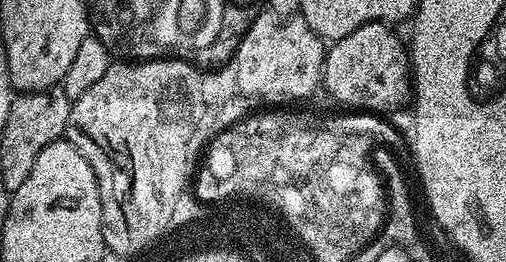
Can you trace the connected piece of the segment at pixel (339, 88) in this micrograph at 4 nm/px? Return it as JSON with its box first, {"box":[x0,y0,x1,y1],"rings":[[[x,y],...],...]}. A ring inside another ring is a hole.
{"box":[322,24,414,112],"rings":[[[369,24],[366,26],[359,26],[354,28],[354,32],[350,36],[345,38],[339,38],[337,42],[331,43],[327,47],[324,56],[324,72],[322,75],[322,86],[323,89],[328,89],[328,94],[333,98],[334,101],[340,101],[344,108],[367,108],[372,112],[385,112],[384,110],[392,110],[395,106],[400,106],[404,101],[409,101],[410,95],[414,90],[414,83],[412,81],[412,75],[410,73],[410,54],[407,49],[400,50],[400,38],[395,34],[393,27],[388,24]]]}

